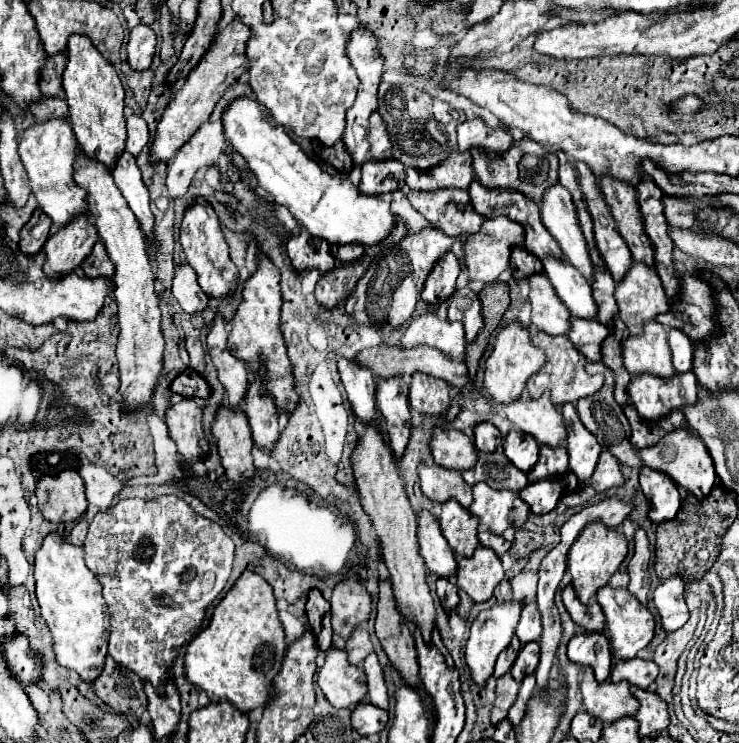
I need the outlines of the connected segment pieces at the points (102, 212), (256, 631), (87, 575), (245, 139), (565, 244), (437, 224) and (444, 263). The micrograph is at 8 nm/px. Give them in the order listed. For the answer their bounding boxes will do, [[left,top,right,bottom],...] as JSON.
[[75,154,163,410],[187,572,285,712],[35,520,109,682],[223,98,395,246],[539,182,593,278],[407,188,485,236],[421,252,461,304]]

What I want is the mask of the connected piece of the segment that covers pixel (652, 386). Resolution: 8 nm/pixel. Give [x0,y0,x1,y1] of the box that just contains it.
[629,372,697,420]

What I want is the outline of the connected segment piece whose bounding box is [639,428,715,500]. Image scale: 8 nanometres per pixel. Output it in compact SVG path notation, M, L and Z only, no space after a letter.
M675 428L665 438L661 438L657 444L643 448L639 456L645 466L669 474L677 482L677 486L695 494L699 500L705 498L715 484L713 460L709 456L709 450L705 448L705 442L697 436L697 432L693 432L693 428Z

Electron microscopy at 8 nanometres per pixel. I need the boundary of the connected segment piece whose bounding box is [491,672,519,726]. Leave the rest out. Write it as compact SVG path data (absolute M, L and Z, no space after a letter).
M509 672L497 678L497 700L493 702L493 710L491 710L493 726L497 726L503 718L507 718L507 712L517 698L517 690L519 690L519 684L513 680L513 676L509 676Z

